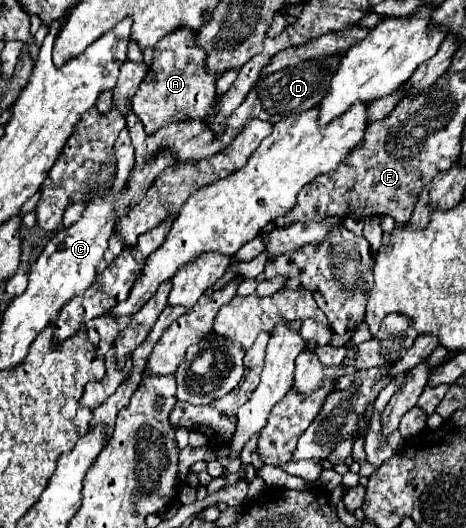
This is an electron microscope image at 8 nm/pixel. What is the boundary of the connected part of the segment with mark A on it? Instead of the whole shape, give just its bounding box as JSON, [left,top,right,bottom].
[131,27,217,135]

